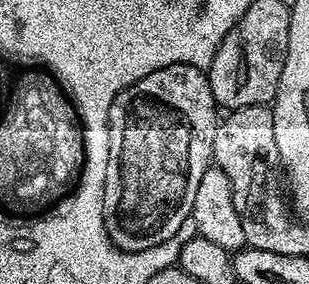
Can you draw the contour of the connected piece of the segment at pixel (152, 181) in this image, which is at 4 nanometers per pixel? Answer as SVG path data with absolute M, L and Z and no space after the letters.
M170 64L164 68L153 70L145 74L137 82L133 82L125 90L113 98L113 104L109 106L109 166L105 166L105 202L103 213L107 219L107 233L113 243L122 252L136 252L137 250L149 250L149 246L161 246L169 238L181 230L181 222L190 220L193 210L193 198L197 198L197 186L201 186L201 178L205 170L212 167L215 151L213 150L213 138L217 127L217 105L213 98L213 90L207 81L207 73L202 68L194 68L188 64Z

